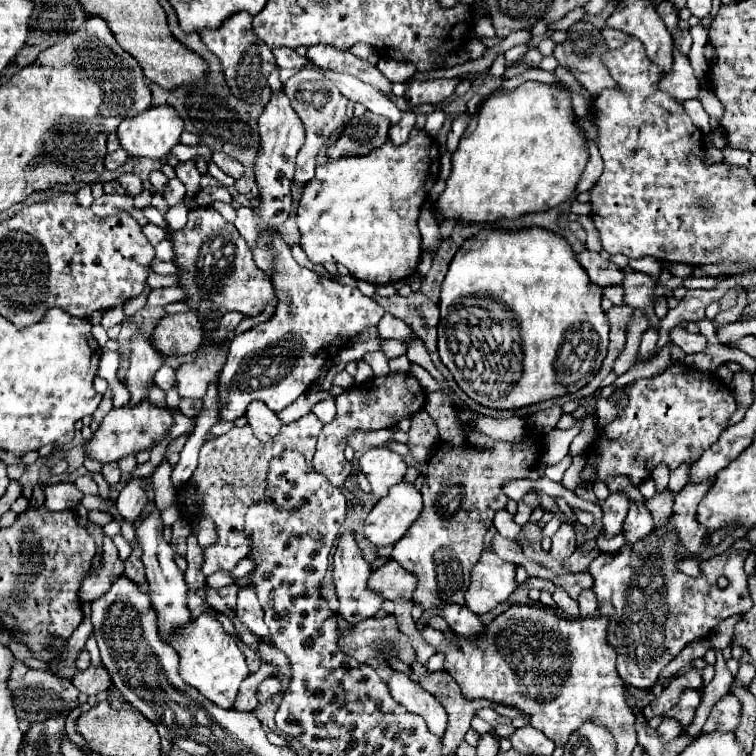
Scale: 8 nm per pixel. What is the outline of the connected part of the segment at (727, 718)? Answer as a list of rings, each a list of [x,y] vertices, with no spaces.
[[[726,694],[714,704],[704,724],[704,732],[714,732],[714,730],[736,732],[738,722],[740,722],[740,702],[734,694]]]

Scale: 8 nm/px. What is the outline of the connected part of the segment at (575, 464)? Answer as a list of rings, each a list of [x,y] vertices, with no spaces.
[[[576,455],[573,459],[572,464],[564,473],[561,484],[571,491],[574,491],[576,487],[582,482],[581,471],[583,470],[587,458],[585,455]]]

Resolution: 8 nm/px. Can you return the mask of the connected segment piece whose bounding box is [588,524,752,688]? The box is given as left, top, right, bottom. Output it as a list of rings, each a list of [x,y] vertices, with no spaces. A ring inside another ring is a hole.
[[[670,524],[660,526],[652,530],[650,536],[642,538],[642,542],[634,546],[622,546],[614,554],[598,554],[590,564],[590,574],[594,578],[594,592],[598,596],[598,612],[606,614],[610,618],[610,630],[608,630],[608,642],[614,646],[618,654],[618,674],[620,678],[634,686],[634,688],[650,688],[656,684],[660,672],[664,666],[678,656],[678,652],[700,638],[710,636],[710,632],[728,616],[732,614],[744,614],[750,610],[750,592],[748,592],[748,576],[744,574],[744,560],[746,552],[728,548],[724,554],[714,556],[712,562],[716,562],[716,568],[708,572],[714,578],[690,578],[684,572],[680,572],[678,562],[686,558],[696,558],[694,554],[686,554],[686,548],[682,542],[678,542],[678,534],[674,534],[674,528]],[[720,576],[726,576],[730,580],[728,588],[718,588],[716,580]]]

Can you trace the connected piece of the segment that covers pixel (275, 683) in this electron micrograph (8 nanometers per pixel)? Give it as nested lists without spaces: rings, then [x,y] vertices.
[[[266,678],[260,686],[258,686],[258,702],[266,702],[268,698],[272,698],[274,694],[280,694],[282,690],[282,682],[278,678]]]

